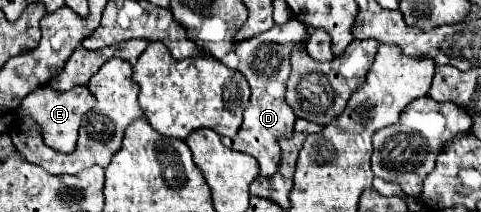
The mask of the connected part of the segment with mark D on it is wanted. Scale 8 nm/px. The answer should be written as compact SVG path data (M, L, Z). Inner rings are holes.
M298 19L286 21L282 27L276 25L270 31L264 31L256 35L254 39L246 39L236 45L236 55L240 59L238 71L246 77L252 89L250 103L244 111L244 123L240 131L234 137L222 137L222 143L234 151L242 151L252 155L260 163L260 175L270 177L274 175L278 161L280 161L280 137L290 137L294 133L294 111L286 105L286 81L290 75L280 75L280 61L290 57L290 51L294 47L306 47L308 41L308 29Z

